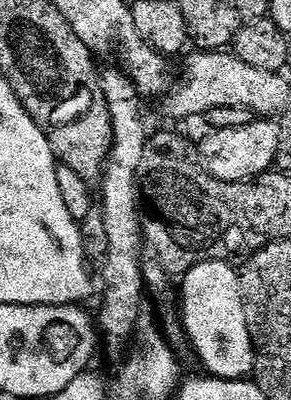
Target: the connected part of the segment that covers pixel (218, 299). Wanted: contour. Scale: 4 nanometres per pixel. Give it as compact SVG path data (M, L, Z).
M228 261L200 262L184 271L185 283L181 286L181 318L183 334L193 345L195 353L201 357L208 373L215 378L232 378L245 380L253 372L253 337L247 328L247 316L243 316L243 300L241 299L241 280L236 269L232 270Z

